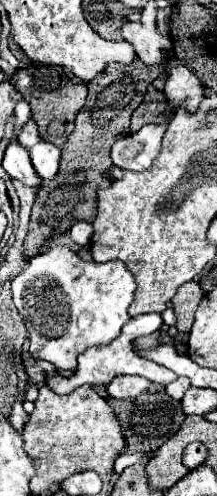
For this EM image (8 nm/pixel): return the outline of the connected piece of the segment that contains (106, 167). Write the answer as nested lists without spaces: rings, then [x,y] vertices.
[[[135,58],[135,62],[131,64],[111,64],[107,66],[107,70],[103,70],[103,74],[97,74],[87,86],[89,86],[89,94],[87,94],[87,102],[85,106],[79,110],[79,114],[75,116],[75,128],[69,134],[67,142],[61,148],[61,164],[59,164],[59,174],[47,182],[43,180],[37,192],[37,200],[33,204],[31,210],[31,222],[29,222],[29,232],[25,238],[25,256],[31,258],[35,254],[41,252],[41,246],[53,238],[63,234],[65,230],[69,230],[75,222],[85,220],[85,222],[93,222],[95,214],[97,214],[97,190],[111,186],[111,170],[113,170],[113,162],[109,158],[109,150],[113,146],[115,140],[123,138],[129,134],[129,118],[135,112],[135,108],[143,102],[143,96],[147,92],[147,86],[163,72],[163,66],[147,66],[143,62],[139,62],[139,58]]]

